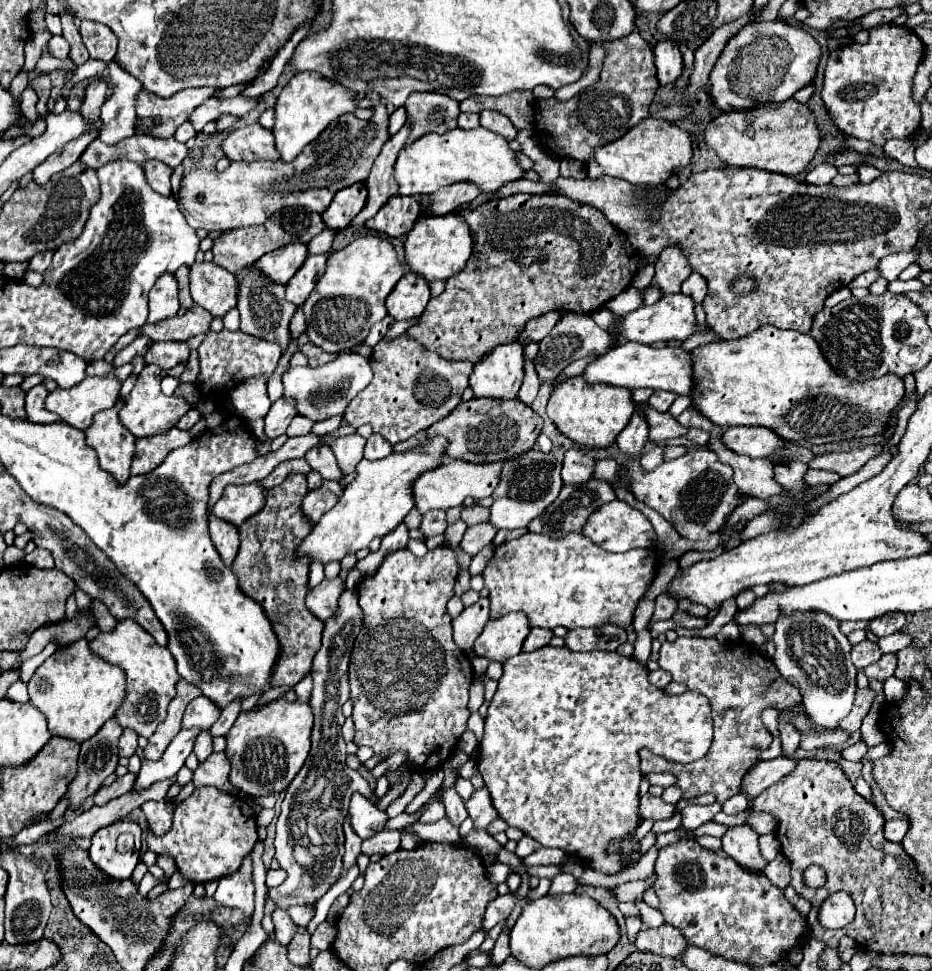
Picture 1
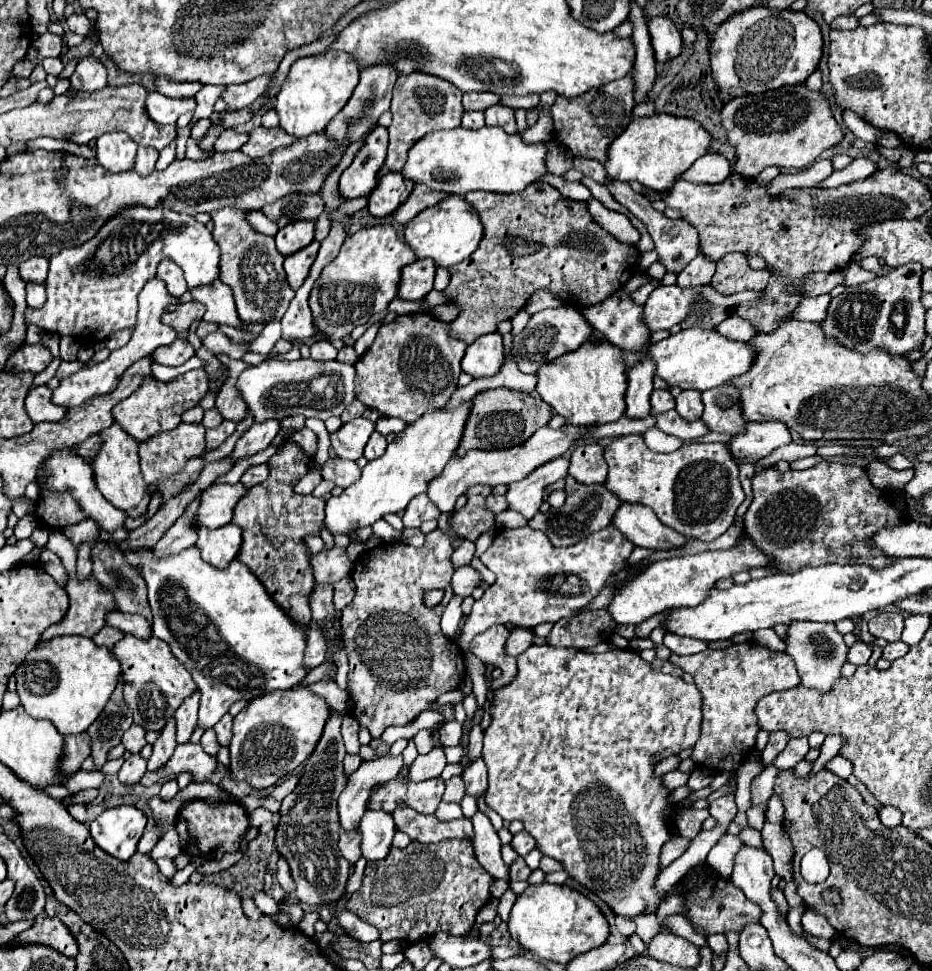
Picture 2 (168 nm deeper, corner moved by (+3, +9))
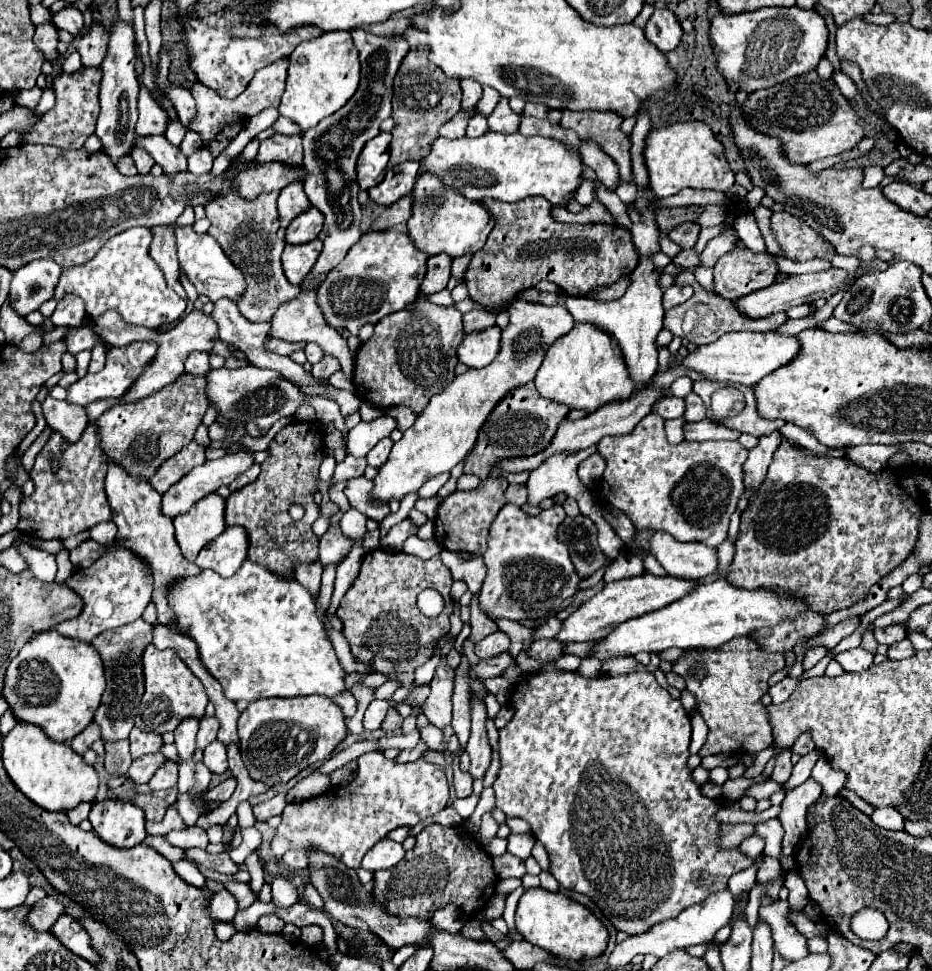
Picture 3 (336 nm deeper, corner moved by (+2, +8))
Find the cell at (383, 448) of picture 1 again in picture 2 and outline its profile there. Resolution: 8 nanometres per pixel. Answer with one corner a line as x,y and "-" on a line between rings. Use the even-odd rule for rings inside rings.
373,432
373,434
371,434
371,438
369,438
369,442
367,442
367,446
365,446
363,456
365,456
367,460
379,458
379,456
385,452
385,448
387,448
385,436
383,436
383,434
379,434
379,432

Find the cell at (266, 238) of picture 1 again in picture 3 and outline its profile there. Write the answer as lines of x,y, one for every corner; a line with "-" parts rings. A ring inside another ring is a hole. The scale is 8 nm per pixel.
294,181
292,185
286,185
278,195
278,213
280,223
286,229
294,217
298,217
302,211
310,207
310,201
302,189
300,181

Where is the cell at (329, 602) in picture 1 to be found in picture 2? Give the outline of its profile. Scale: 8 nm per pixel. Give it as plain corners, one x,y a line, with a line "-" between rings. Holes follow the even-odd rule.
331,548
321,550
319,554
311,556
315,584
337,584
341,578
351,576
353,564
345,556
345,548

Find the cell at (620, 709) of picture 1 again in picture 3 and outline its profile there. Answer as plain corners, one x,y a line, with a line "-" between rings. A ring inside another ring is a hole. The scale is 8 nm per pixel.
550,661
550,663
544,663
544,671
526,675
526,679
516,685
516,691
514,691
514,695
512,695
512,705
514,705
514,711
516,711
516,713
514,713
514,719
512,719
504,729
500,729
500,741
498,741
498,751
500,751
500,763
502,763
502,767
500,767
498,779
494,781
496,807
500,807
508,817
520,817
520,819
524,819
524,821
530,823
534,837
544,843
544,847
546,847
546,851
548,851
548,855
550,855
550,869
548,869
548,871
554,875
554,879
556,879
562,887
588,895
588,897
602,909
602,913
608,917
608,921
610,921
618,931
624,931
624,933
628,933
628,935
646,933
646,931
650,931
650,927
652,927
654,923
662,923
662,921
666,921
666,919
674,919
684,907
690,907
690,901
702,901
702,899
708,897
710,893
720,891
720,887
722,887
720,883
728,883
728,879
730,879
734,873
738,873
738,871
742,871
742,869
748,869
754,861
752,861
750,857
746,857
738,847
734,847
734,849
722,849
722,847
720,847
720,843
718,843
718,841
720,841
720,821
716,819
716,813
718,813
718,809
720,809
720,803
716,803
714,799
708,799
708,797
700,791
700,785
694,783
692,771
688,769
688,763
686,763
688,757
690,757
690,751
688,751
688,747
690,747
690,733
692,733
690,717
688,713
684,711
682,703
680,703
678,699
672,699
670,693
668,693
664,687
658,685
654,673
648,673
648,671
634,671
634,673
626,673
626,675
614,675
614,677
612,677
612,675
602,675
602,677
596,677
596,679
584,679
584,677
580,677
580,675
576,675
576,673
556,671
552,665
554,665
552,661

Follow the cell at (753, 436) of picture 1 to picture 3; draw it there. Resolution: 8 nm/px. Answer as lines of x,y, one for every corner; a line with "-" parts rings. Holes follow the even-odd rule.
776,431
776,433
770,433
766,437
760,437
758,447
754,447
750,451
748,461
744,463
744,493
742,493
737,505
740,513
746,509
748,497
752,497
758,491
758,487
762,485
762,481
766,479
768,465
772,463
772,455
780,447
780,441
782,441
782,435

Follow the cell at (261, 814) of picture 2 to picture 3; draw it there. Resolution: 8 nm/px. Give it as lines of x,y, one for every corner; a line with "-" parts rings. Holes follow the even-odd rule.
380,751
366,753
358,759
356,777
348,785
338,789
334,787
318,797
286,805
282,813
282,823
278,825
272,841
272,853
280,859
290,849
318,849
326,855
336,857
346,867
358,869
362,857
366,855
366,851
372,849
372,845
376,845
376,841
380,841
396,827
412,827
424,821
426,817
436,815
446,807
446,803
448,803
448,781
438,765
428,763
424,759
418,759
414,763
396,763
392,759
386,759

